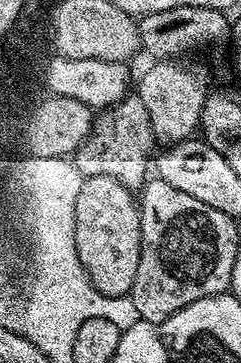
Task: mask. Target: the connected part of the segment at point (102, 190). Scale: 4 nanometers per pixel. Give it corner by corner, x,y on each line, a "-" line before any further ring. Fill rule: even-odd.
113,177
84,178
75,206
75,248
89,281
97,290
109,297
130,296
133,277
137,277
137,265
141,261
143,242
139,204
136,196
125,185
121,185
121,181
113,181

